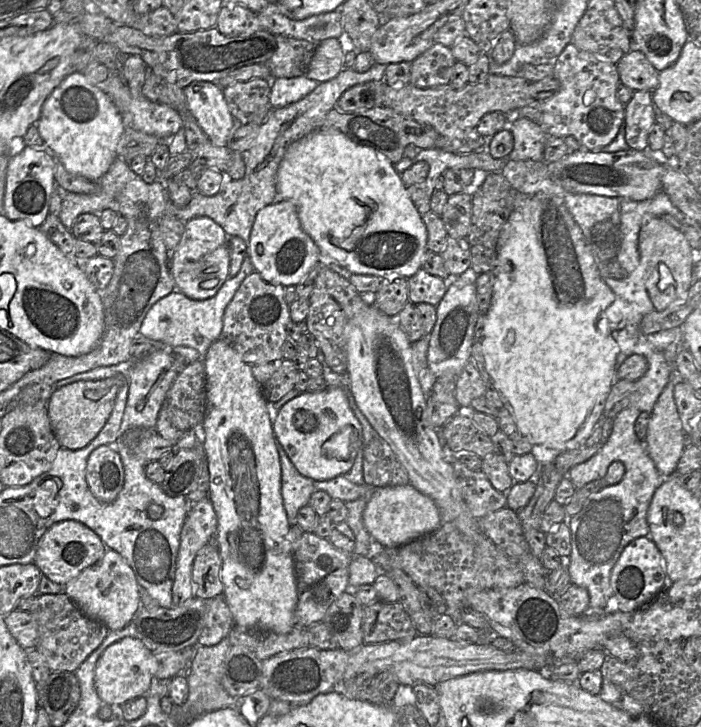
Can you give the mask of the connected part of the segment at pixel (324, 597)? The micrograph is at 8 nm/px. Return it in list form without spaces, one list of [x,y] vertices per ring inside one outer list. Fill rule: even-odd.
[[[297,524],[290,527],[292,556],[297,586],[296,626],[309,627],[322,622],[331,604],[349,588],[349,564],[352,555],[336,549],[328,539],[303,531]]]

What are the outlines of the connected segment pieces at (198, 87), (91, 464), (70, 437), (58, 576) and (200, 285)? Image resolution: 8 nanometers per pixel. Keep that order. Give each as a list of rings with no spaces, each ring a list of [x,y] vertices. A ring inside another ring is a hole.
[[[195,81],[184,89],[187,105],[197,123],[215,146],[226,146],[237,126],[223,89],[214,82]]]
[[[101,445],[88,457],[86,481],[93,496],[103,503],[113,502],[124,485],[124,467],[115,446]]]
[[[118,375],[95,381],[77,381],[56,388],[52,393],[47,410],[53,432],[61,447],[78,450],[87,446],[104,427],[113,410],[115,399],[126,375]]]
[[[64,520],[53,524],[43,534],[38,543],[34,563],[48,579],[65,586],[84,569],[97,563],[106,549],[99,536],[90,528],[75,520]]]
[[[207,216],[194,217],[185,222],[182,238],[172,252],[172,274],[175,286],[193,300],[213,297],[229,276],[229,238],[224,229]]]

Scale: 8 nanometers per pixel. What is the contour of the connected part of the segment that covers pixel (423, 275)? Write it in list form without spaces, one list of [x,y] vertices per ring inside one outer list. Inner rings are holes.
[[[423,268],[408,278],[409,301],[415,305],[425,302],[436,307],[447,289],[445,279],[433,276]]]

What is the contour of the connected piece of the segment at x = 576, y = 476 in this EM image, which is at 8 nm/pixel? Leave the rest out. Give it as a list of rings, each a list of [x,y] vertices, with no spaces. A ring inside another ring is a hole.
[[[645,350],[644,356],[648,361],[648,369],[641,378],[635,381],[635,392],[631,396],[631,403],[615,417],[613,430],[609,439],[594,456],[572,467],[565,476],[572,481],[576,489],[579,489],[588,483],[604,478],[612,462],[622,462],[626,470],[620,482],[606,486],[591,494],[585,500],[580,512],[567,518],[571,532],[571,553],[565,560],[566,567],[570,575],[571,584],[585,588],[588,591],[590,609],[604,610],[610,607],[610,598],[613,595],[610,585],[611,571],[622,551],[630,542],[639,537],[649,536],[650,528],[647,522],[649,506],[657,488],[667,480],[667,477],[670,477],[664,476],[657,470],[652,458],[647,452],[645,442],[638,439],[634,425],[642,412],[652,412],[658,397],[672,379],[673,367],[667,363],[663,351]]]

